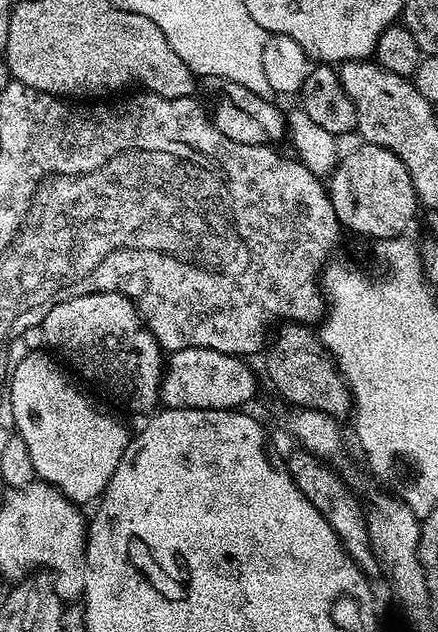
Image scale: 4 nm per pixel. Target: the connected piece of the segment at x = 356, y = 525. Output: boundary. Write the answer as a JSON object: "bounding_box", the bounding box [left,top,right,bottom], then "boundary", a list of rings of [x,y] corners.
{"bounding_box":[286,450,382,578],"boundary":[[[296,450],[292,457],[287,457],[286,463],[288,473],[294,478],[298,490],[302,490],[302,494],[306,494],[306,498],[310,498],[310,502],[314,502],[318,514],[322,514],[322,518],[326,518],[326,522],[330,522],[334,534],[338,534],[342,546],[348,552],[348,557],[362,569],[365,576],[375,578],[377,575],[379,577],[382,569],[375,554],[372,553],[368,526],[364,521],[365,509],[362,507],[361,501],[360,504],[356,501],[356,496],[348,489],[347,482],[332,469],[332,466],[314,455],[313,452]]]}

